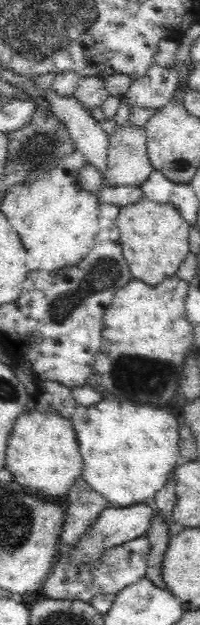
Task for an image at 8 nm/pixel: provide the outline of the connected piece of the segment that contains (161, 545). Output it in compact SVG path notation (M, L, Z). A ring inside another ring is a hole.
M156 512L154 519L151 521L151 526L146 532L146 537L149 539L150 544L150 551L147 555L146 577L157 588L169 591L162 573L162 562L171 537L167 529L168 526L165 525L165 521Z

